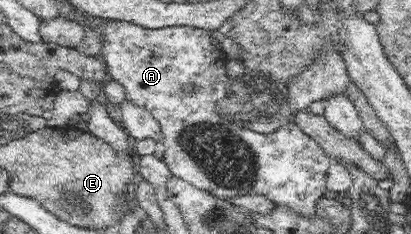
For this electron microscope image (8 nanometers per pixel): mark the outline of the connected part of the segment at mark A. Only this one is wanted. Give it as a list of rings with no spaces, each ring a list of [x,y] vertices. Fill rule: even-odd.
[[[107,19],[96,23],[92,29],[85,26],[87,33],[102,36],[101,53],[107,63],[107,80],[122,84],[126,101],[144,107],[152,113],[162,127],[162,143],[166,147],[164,162],[171,174],[189,182],[192,186],[210,191],[219,199],[230,201],[243,194],[264,194],[274,204],[298,211],[311,217],[316,213],[316,202],[327,190],[327,170],[332,161],[326,152],[310,135],[307,135],[294,120],[280,126],[276,132],[262,134],[246,127],[233,125],[228,117],[218,112],[219,102],[226,98],[228,74],[223,50],[214,46],[214,38],[209,31],[192,26],[168,26],[148,29],[122,20]]]

